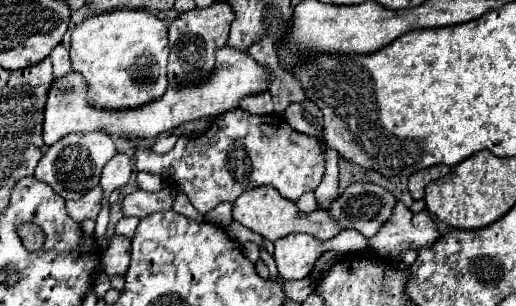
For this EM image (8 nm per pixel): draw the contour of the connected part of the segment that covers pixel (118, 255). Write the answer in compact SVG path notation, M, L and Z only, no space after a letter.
M114 235L110 247L102 255L102 271L108 277L126 275L128 265L130 265L130 239Z

